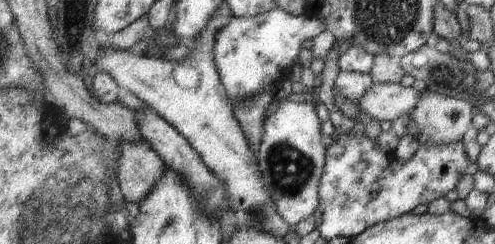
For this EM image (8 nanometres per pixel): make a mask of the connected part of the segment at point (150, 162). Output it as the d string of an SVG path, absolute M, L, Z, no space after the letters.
M120 140L117 144L120 147L117 178L122 193L128 202L140 204L164 177L165 160L146 140L128 143Z

